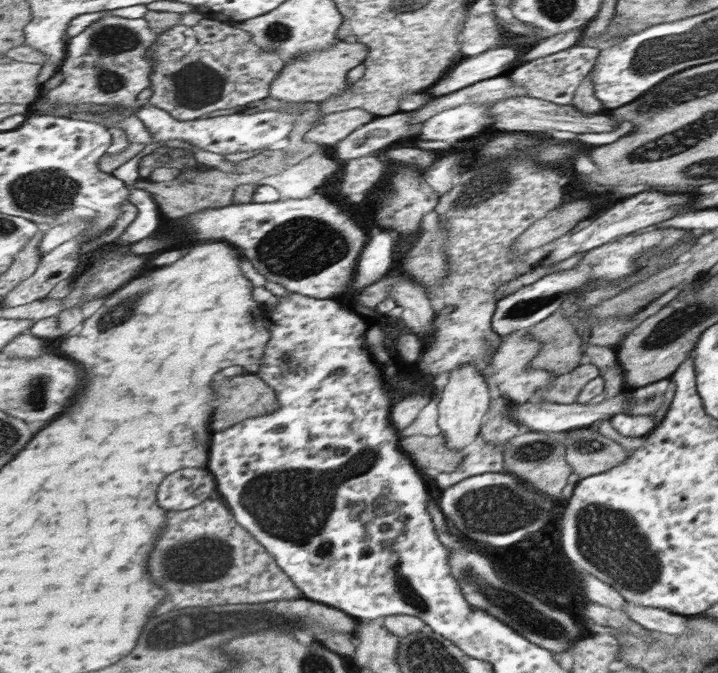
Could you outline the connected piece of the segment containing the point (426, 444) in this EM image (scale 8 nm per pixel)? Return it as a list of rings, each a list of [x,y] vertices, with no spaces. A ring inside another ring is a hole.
[[[438,434],[433,437],[426,435],[412,435],[402,439],[402,446],[405,448],[410,458],[414,458],[419,469],[434,470],[436,474],[441,472],[452,472],[458,468],[462,459],[466,456],[465,451],[450,450],[450,446],[446,443],[444,434]]]

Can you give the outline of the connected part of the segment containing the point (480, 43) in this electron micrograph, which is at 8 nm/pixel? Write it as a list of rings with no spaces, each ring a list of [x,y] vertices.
[[[470,10],[469,22],[465,23],[465,28],[462,30],[462,54],[471,57],[498,47],[500,36],[502,36],[500,28],[494,24],[492,16]]]

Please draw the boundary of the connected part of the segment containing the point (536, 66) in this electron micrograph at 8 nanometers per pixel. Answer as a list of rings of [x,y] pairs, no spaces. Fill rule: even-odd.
[[[574,46],[556,54],[521,64],[507,73],[516,88],[522,88],[526,96],[546,99],[558,104],[572,104],[574,95],[582,80],[593,70],[600,48]]]

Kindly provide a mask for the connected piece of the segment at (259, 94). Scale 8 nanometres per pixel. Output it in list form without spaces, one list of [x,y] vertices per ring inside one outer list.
[[[212,16],[204,17],[197,25],[178,25],[168,32],[165,32],[160,36],[160,39],[158,39],[154,48],[150,49],[150,55],[152,55],[153,58],[156,58],[157,68],[153,70],[153,84],[151,88],[154,93],[149,100],[149,104],[161,109],[166,109],[166,111],[172,113],[172,116],[181,121],[206,118],[206,114],[226,114],[226,110],[238,110],[238,106],[250,106],[250,102],[262,102],[264,98],[271,96],[274,82],[280,78],[281,71],[284,68],[284,58],[282,58],[282,54],[276,53],[276,51],[266,50],[264,47],[258,45],[258,43],[254,41],[253,34],[250,33],[250,31],[244,31],[232,25],[232,23],[226,23],[221,17],[216,18]]]

